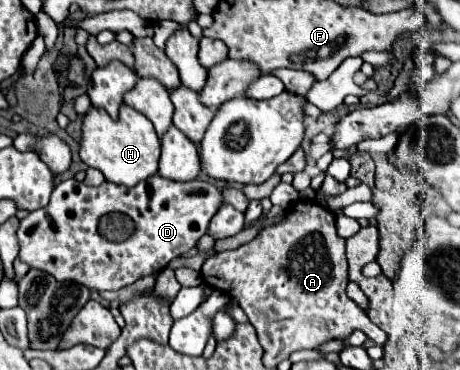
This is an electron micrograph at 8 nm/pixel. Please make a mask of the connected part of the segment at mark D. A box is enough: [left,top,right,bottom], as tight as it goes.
[18,174,222,292]

